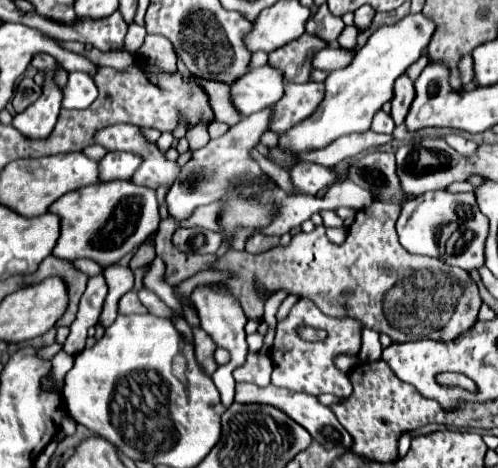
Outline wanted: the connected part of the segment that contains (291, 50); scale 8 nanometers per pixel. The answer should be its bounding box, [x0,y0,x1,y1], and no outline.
[269,33,327,83]

